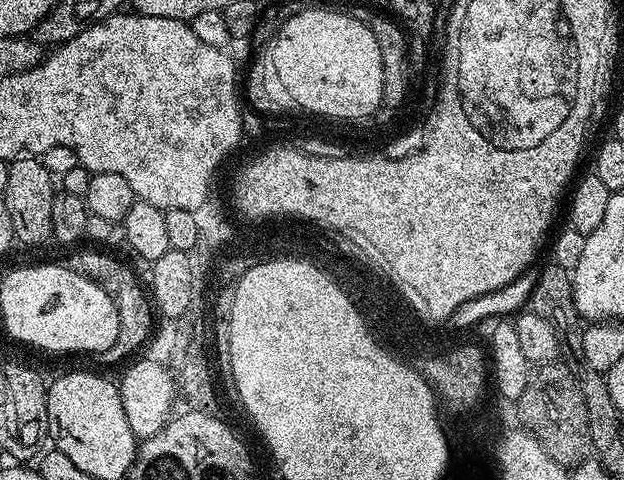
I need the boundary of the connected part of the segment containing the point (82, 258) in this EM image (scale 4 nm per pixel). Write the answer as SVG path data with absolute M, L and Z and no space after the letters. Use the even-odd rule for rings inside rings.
M93 249L97 251L77 251L70 259L67 259L67 265L75 273L95 281L111 297L115 309L119 313L119 333L115 345L111 345L103 353L103 359L109 363L117 363L120 359L128 360L132 351L139 352L149 343L151 336L155 331L155 307L151 302L150 296L141 288L141 283L137 280L137 275L121 259L116 259L113 255L108 255L105 249Z

